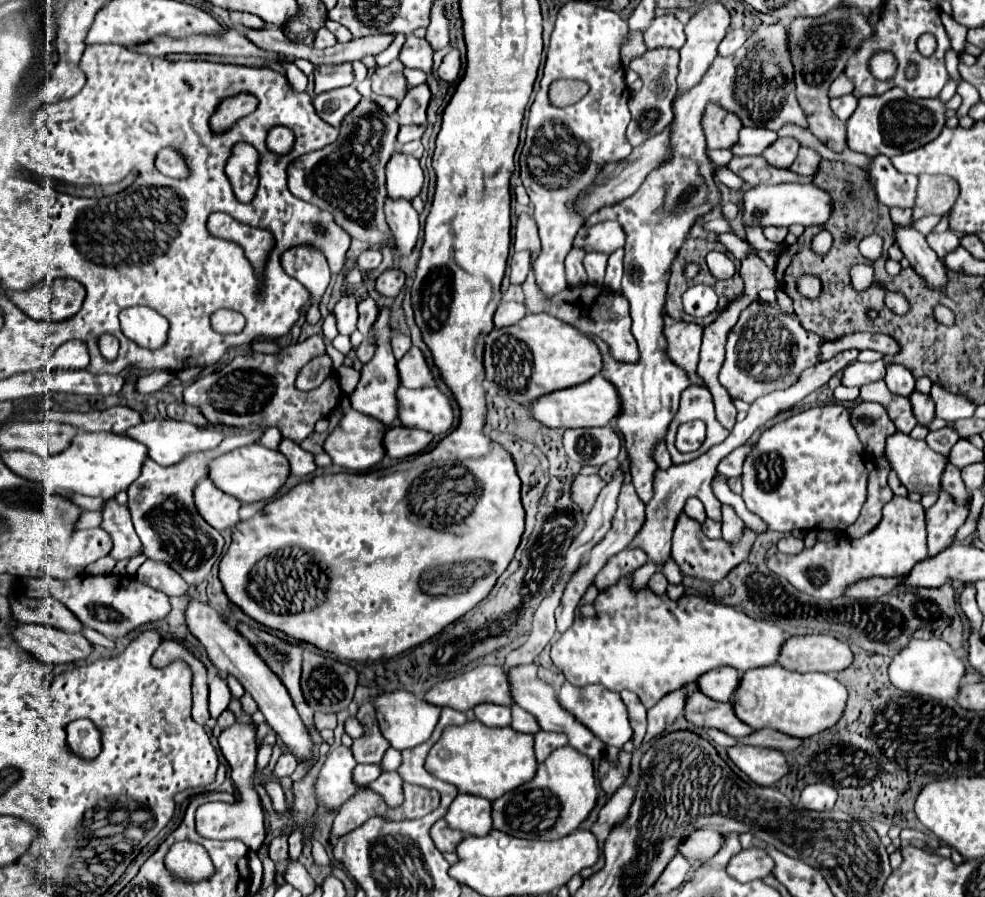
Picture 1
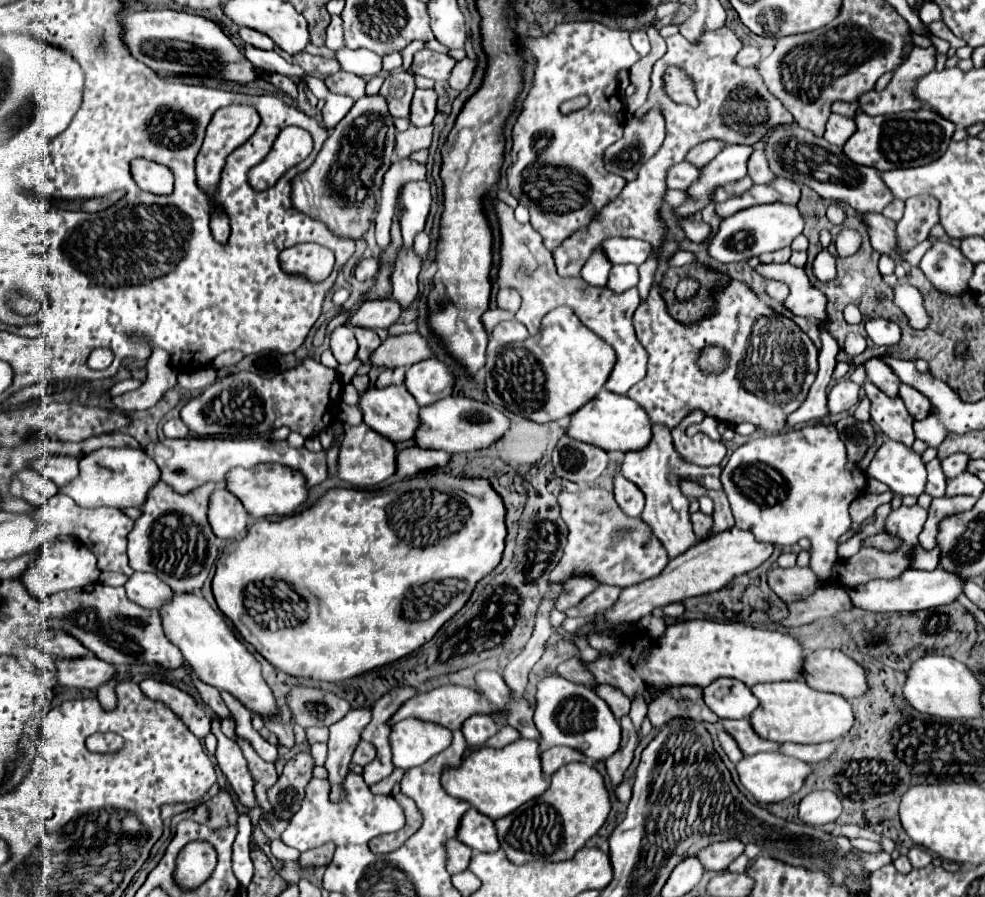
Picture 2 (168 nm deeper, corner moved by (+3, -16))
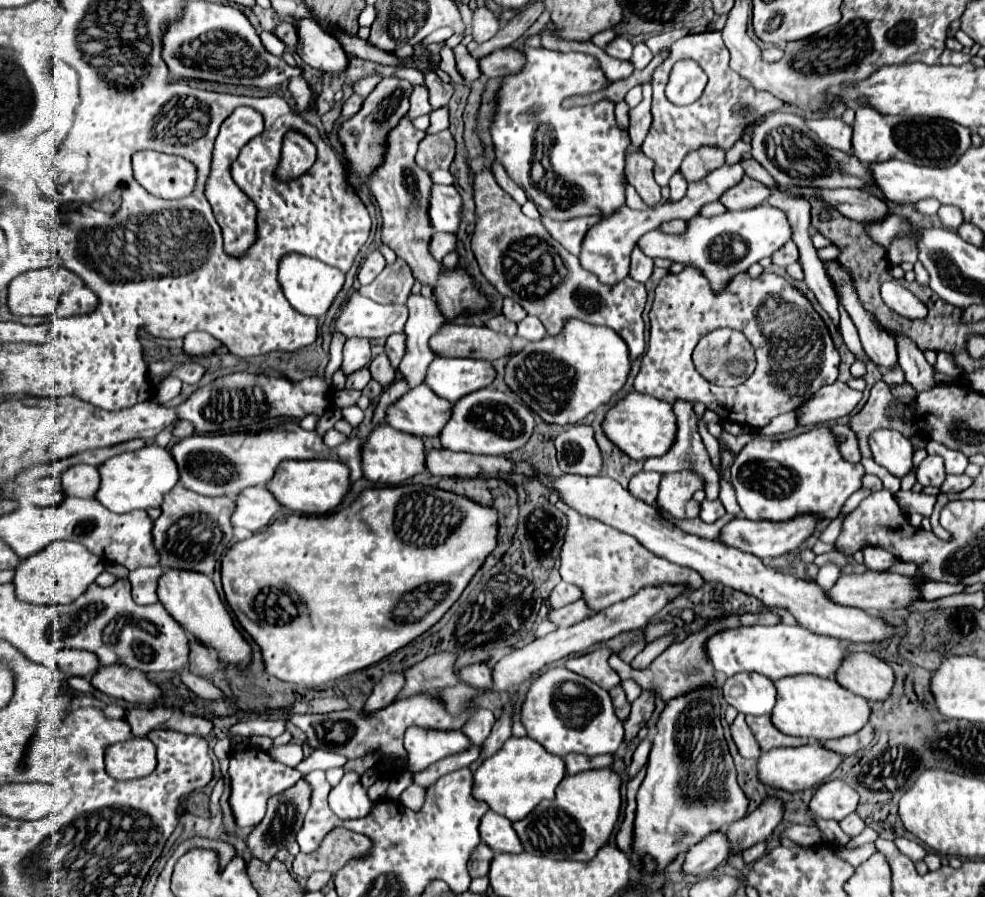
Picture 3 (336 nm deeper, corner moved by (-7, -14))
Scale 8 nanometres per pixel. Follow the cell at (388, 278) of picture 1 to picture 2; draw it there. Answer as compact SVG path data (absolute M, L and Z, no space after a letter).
M392 298L370 300L356 310L356 314L350 318L350 326L360 326L368 330L390 328L390 324L400 316L400 312L400 306Z

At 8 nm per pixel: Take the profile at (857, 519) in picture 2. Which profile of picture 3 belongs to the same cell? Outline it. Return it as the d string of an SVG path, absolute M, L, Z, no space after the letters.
M843 518L832 520L826 529L822 532L819 539L825 543L834 544L842 530Z

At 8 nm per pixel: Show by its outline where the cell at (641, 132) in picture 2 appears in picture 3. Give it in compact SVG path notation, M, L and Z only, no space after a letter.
M640 150L626 156L626 178L648 206L656 206L662 200L660 186L652 178L652 168L654 160Z

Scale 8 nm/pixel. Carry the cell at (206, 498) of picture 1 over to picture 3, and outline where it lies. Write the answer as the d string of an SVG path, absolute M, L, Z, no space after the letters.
M264 486L244 488L236 496L236 508L230 516L234 528L246 528L250 532L262 530L270 518L280 510L280 504L268 494Z

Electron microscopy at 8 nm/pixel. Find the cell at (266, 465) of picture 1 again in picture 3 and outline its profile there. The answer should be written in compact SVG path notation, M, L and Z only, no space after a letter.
M284 460L274 476L268 480L266 490L278 500L280 506L302 514L326 514L340 504L348 492L348 468L334 460Z

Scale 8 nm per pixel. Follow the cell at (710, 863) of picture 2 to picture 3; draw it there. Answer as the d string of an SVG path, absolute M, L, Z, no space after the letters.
M774 798L764 800L760 808L728 826L726 836L730 842L730 854L748 850L758 842L766 842L780 820L782 820L782 802Z

